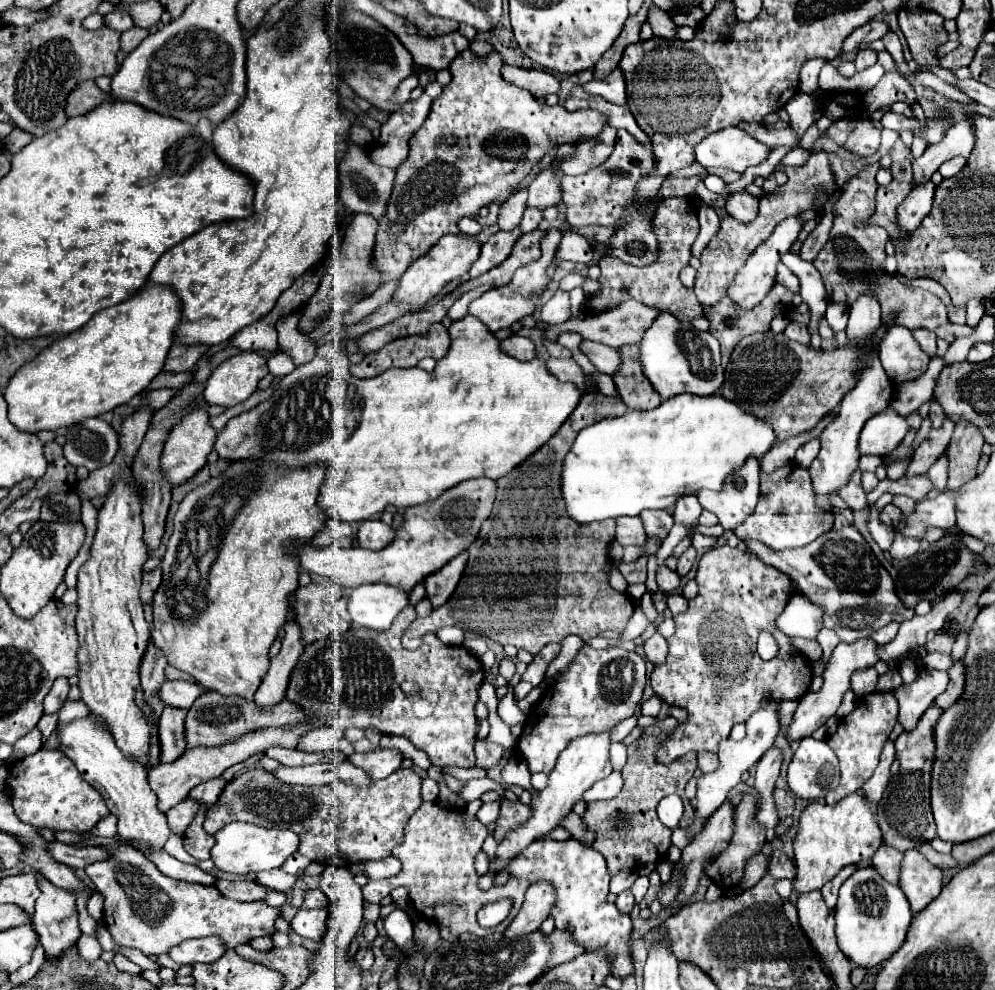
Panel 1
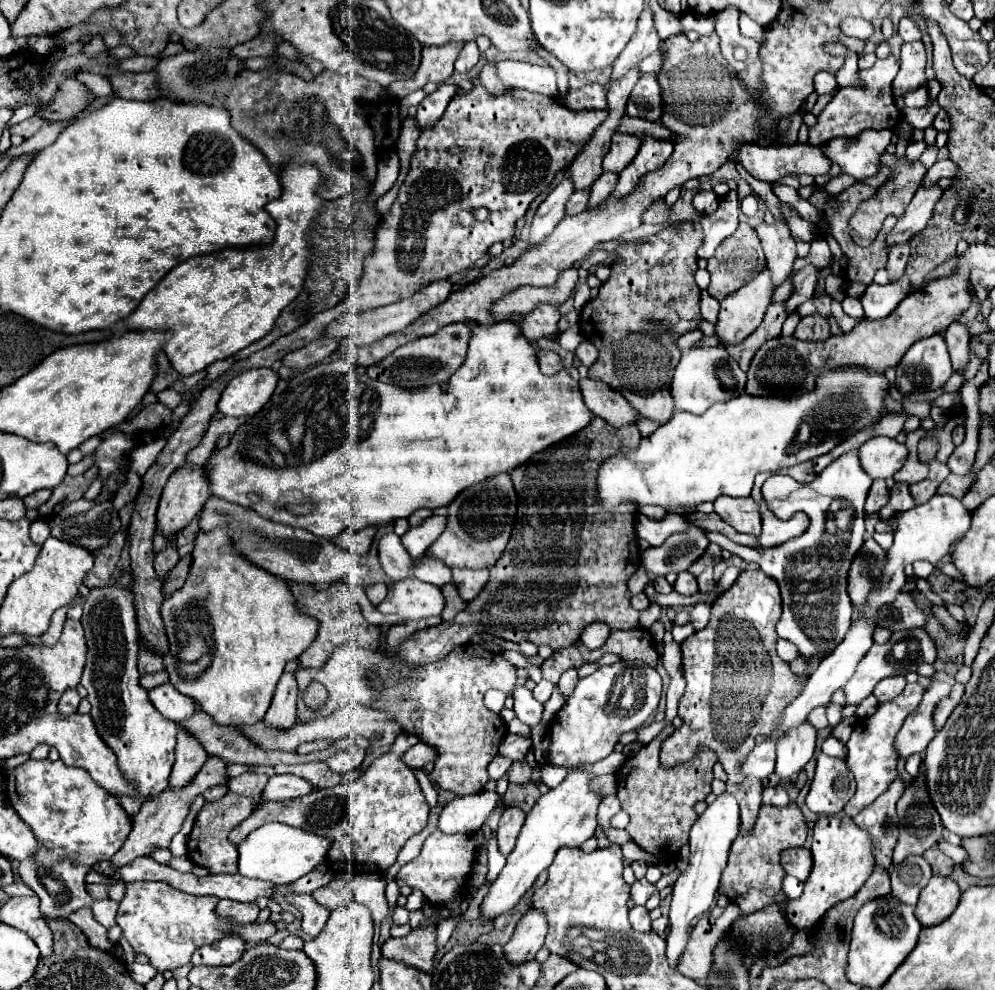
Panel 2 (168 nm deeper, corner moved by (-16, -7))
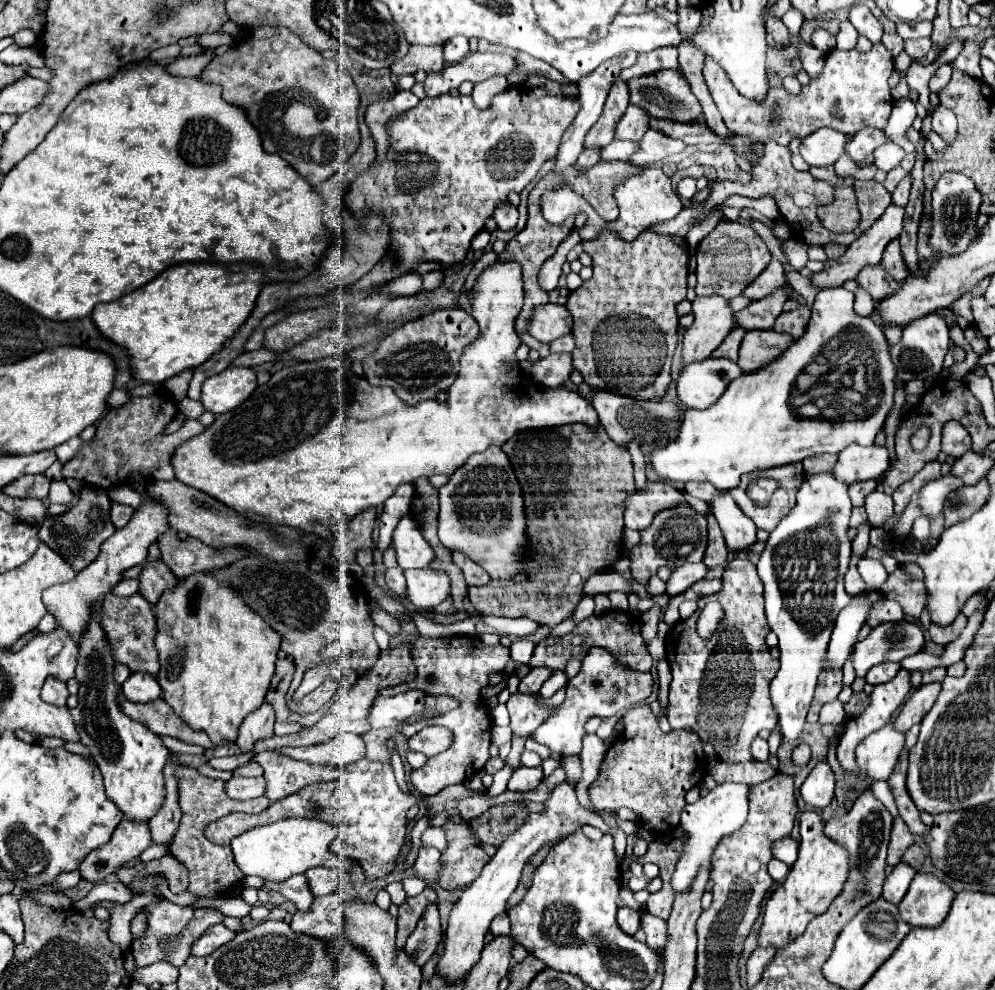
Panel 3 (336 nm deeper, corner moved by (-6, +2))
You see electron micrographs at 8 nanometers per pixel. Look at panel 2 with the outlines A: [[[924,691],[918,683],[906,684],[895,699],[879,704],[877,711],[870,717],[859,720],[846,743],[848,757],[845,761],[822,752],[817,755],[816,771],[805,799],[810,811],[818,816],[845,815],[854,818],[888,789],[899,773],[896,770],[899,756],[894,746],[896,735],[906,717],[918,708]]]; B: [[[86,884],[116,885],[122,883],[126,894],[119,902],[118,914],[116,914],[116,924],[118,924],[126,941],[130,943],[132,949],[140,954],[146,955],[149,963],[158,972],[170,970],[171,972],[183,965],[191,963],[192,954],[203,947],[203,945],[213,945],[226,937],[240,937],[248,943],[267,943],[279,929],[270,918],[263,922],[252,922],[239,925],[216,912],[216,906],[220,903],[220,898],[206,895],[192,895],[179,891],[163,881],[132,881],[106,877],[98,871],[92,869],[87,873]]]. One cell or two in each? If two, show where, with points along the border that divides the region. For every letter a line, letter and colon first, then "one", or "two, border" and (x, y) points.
A: two, border (845, 761), (856, 786), (853, 795), (845, 803), (842, 814)
B: one

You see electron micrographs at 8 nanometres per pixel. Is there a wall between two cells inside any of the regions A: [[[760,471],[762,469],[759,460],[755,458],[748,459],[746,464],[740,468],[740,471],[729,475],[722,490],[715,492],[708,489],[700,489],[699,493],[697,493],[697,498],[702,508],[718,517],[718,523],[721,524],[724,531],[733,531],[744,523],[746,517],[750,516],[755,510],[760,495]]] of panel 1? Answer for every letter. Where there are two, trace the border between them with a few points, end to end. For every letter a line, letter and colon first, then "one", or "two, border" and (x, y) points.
A: one

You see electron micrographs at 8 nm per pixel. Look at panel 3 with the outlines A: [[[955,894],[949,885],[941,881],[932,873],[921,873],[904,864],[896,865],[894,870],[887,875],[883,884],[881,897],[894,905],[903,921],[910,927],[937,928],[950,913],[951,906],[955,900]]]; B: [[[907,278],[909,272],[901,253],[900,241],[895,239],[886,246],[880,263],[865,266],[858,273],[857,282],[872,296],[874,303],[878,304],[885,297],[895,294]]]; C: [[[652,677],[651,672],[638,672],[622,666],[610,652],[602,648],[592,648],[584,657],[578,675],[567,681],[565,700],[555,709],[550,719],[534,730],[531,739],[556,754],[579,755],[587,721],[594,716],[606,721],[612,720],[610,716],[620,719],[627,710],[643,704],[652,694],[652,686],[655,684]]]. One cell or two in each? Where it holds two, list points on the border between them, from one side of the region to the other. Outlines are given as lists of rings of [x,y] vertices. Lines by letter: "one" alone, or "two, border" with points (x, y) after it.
A: two, border (917, 871), (907, 888), (897, 905)
B: two, border (880, 263), (889, 274), (900, 283)
C: one

